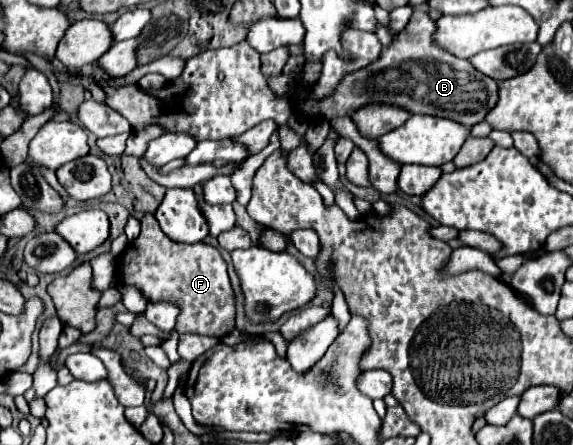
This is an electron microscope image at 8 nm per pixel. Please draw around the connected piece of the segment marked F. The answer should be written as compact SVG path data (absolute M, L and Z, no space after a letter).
M144 214L140 222L140 236L116 256L118 286L136 286L148 302L176 304L180 310L176 320L178 334L200 334L220 340L234 332L234 294L220 252L206 242L180 244L170 240L160 230L154 214Z

